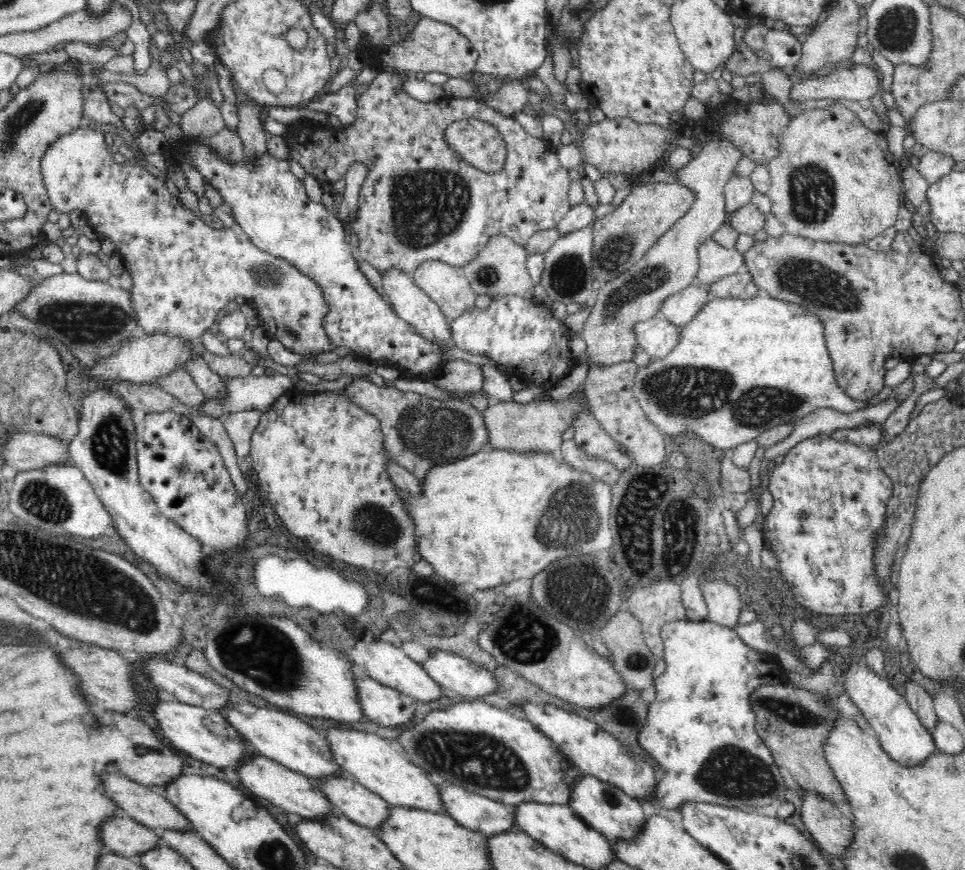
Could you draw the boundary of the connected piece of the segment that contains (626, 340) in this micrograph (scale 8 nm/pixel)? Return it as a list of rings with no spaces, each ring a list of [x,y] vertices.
[[[720,136],[707,142],[692,160],[673,174],[677,176],[678,184],[695,192],[696,200],[635,265],[608,283],[597,285],[594,306],[578,330],[587,344],[584,354],[589,365],[610,366],[624,360],[633,362],[634,346],[637,344],[635,325],[654,318],[654,314],[658,315],[662,300],[696,283],[698,247],[726,222],[724,188],[742,157],[743,152],[731,140]]]

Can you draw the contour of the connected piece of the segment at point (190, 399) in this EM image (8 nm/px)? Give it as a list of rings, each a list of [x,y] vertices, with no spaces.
[[[178,369],[169,372],[169,375],[162,375],[157,380],[157,384],[168,394],[175,396],[184,406],[198,407],[207,396],[195,385],[194,379],[186,369]]]

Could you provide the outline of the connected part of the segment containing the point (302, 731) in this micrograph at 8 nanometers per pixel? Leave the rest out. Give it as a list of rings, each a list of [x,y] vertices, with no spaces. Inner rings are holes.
[[[257,700],[249,704],[228,703],[218,711],[225,714],[230,726],[235,728],[244,740],[248,740],[258,754],[267,759],[283,764],[284,767],[306,775],[311,780],[325,779],[330,775],[346,776],[330,752],[326,735],[318,733],[300,718]]]

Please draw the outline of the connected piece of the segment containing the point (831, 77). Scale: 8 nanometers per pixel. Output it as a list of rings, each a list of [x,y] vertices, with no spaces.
[[[854,66],[850,69],[828,70],[822,76],[793,84],[790,99],[800,102],[807,99],[845,98],[867,103],[868,99],[882,91],[876,66]]]

